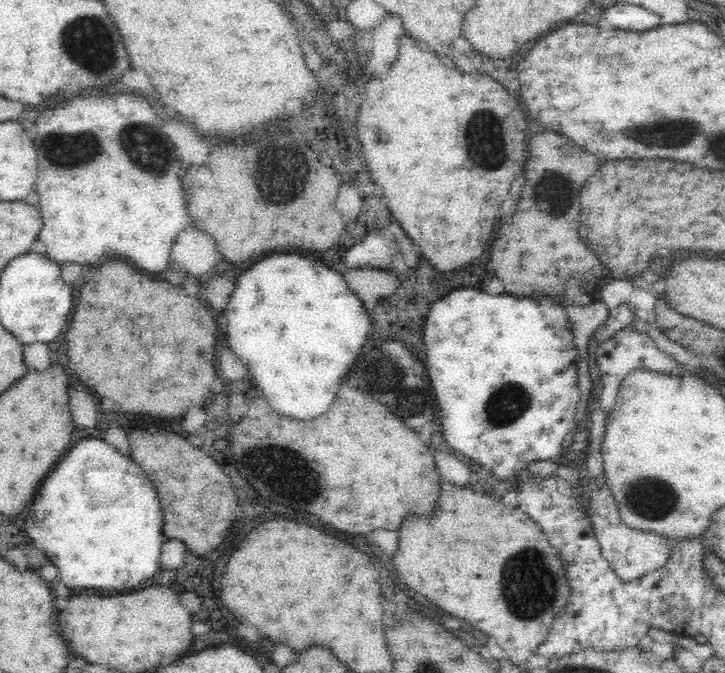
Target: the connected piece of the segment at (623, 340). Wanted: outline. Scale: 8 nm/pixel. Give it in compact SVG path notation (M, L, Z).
M628 325L622 330L618 330L614 336L602 340L593 347L592 366L597 368L598 373L598 404L600 404L600 412L604 418L604 424L607 421L611 410L615 406L615 398L617 397L621 382L633 370L644 369L652 372L682 376L687 373L687 368L677 363L672 357L666 355L654 343L654 340L647 334L634 329Z

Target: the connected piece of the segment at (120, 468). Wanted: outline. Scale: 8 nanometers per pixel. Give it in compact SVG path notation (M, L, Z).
M84 438L80 442L76 442L68 454L62 456L62 460L56 464L56 470L52 470L52 474L48 474L48 478L40 484L40 490L36 490L36 498L32 500L32 506L26 512L26 528L29 540L34 543L36 548L40 548L39 555L47 559L48 562L54 563L58 569L58 574L62 584L68 588L84 588L84 590L126 590L126 588L136 588L142 582L150 580L160 564L160 546L166 540L162 534L162 526L164 526L164 518L160 512L160 504L156 498L156 490L152 488L150 480L146 478L146 474L140 470L140 466L130 460L124 458L120 452L116 452L112 446L108 446L104 440L98 438Z

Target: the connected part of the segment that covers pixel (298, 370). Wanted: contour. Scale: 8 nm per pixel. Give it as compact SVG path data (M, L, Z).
M270 254L258 262L254 262L248 270L244 270L238 280L236 280L236 288L234 288L234 294L230 296L230 300L226 305L225 310L222 312L223 326L226 328L226 340L228 340L228 346L234 354L248 366L250 374L254 376L254 380L260 384L262 388L262 394L266 396L268 404L278 410L280 414L284 416L290 416L290 418L296 418L296 420L312 420L312 418L318 418L320 414L324 414L332 400L336 398L338 394L338 388L340 388L340 382L346 378L348 374L348 368L350 364L354 364L360 356L360 350L368 338L368 330L370 330L370 316L366 312L366 308L362 304L362 301L358 298L358 295L352 294L348 290L348 284L346 280L334 272L332 268L324 266L322 262L318 260L312 260L308 256L300 256L300 254Z

